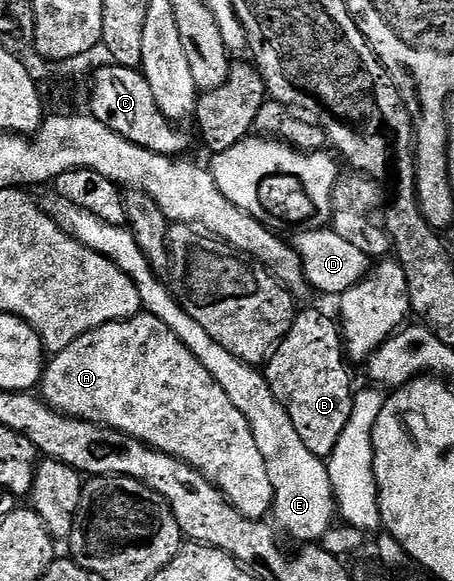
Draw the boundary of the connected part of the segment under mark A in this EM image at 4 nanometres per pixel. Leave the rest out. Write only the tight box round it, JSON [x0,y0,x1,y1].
[42,311,273,521]

